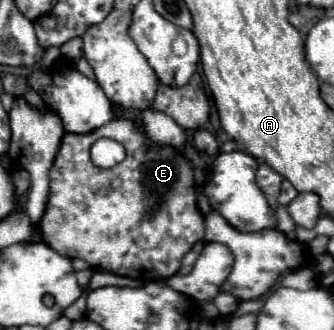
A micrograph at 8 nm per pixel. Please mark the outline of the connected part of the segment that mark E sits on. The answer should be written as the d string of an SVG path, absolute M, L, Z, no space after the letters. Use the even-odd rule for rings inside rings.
M111 120L103 128L89 134L65 134L61 148L57 152L55 164L51 168L51 188L45 214L39 220L41 240L55 252L67 258L81 258L97 272L111 272L119 276L137 278L141 282L167 280L181 268L181 258L185 252L203 236L203 216L195 202L195 182L191 162L163 146L153 146L143 128L131 120ZM99 138L111 138L121 142L127 150L127 158L109 168L97 168L91 162L89 148Z

